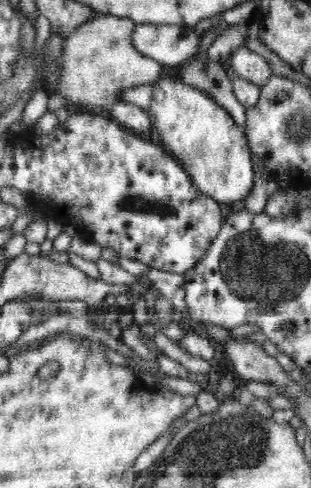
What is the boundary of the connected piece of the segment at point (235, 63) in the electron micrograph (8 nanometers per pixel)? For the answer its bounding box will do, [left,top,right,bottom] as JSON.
[230,48,272,87]

